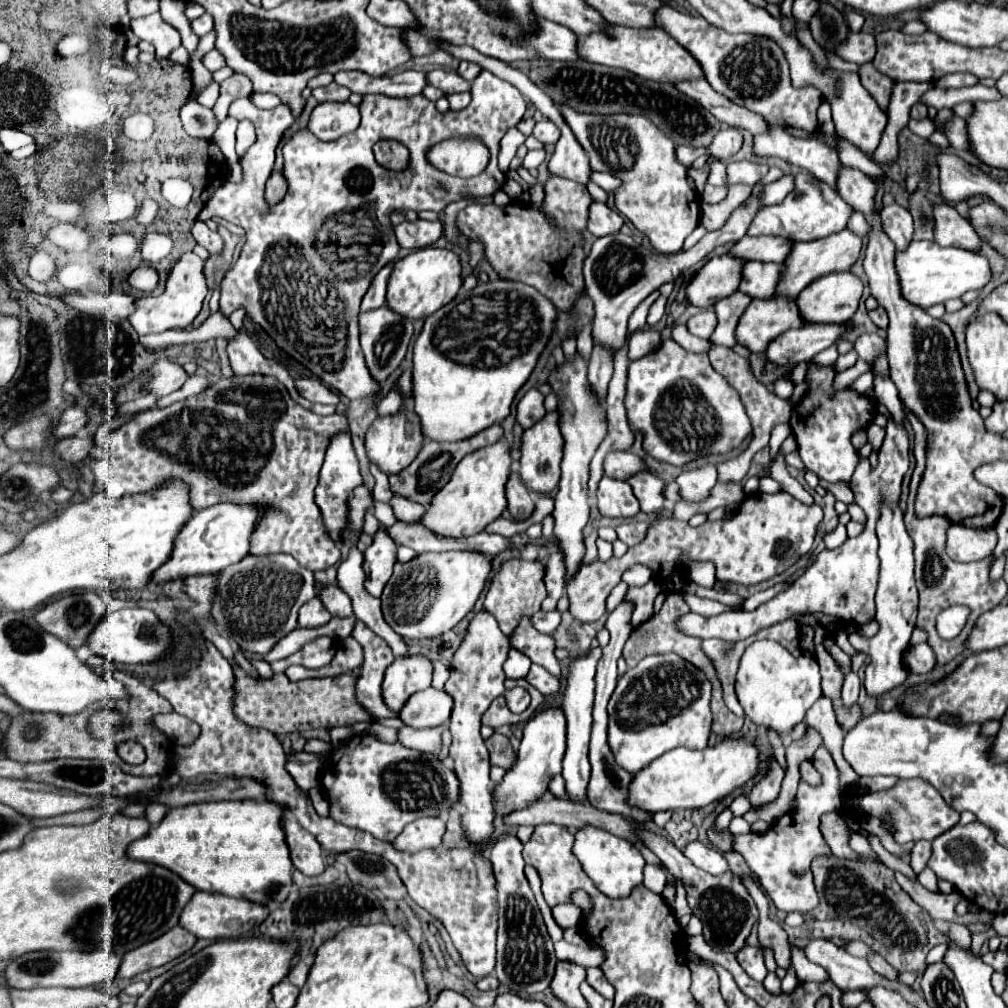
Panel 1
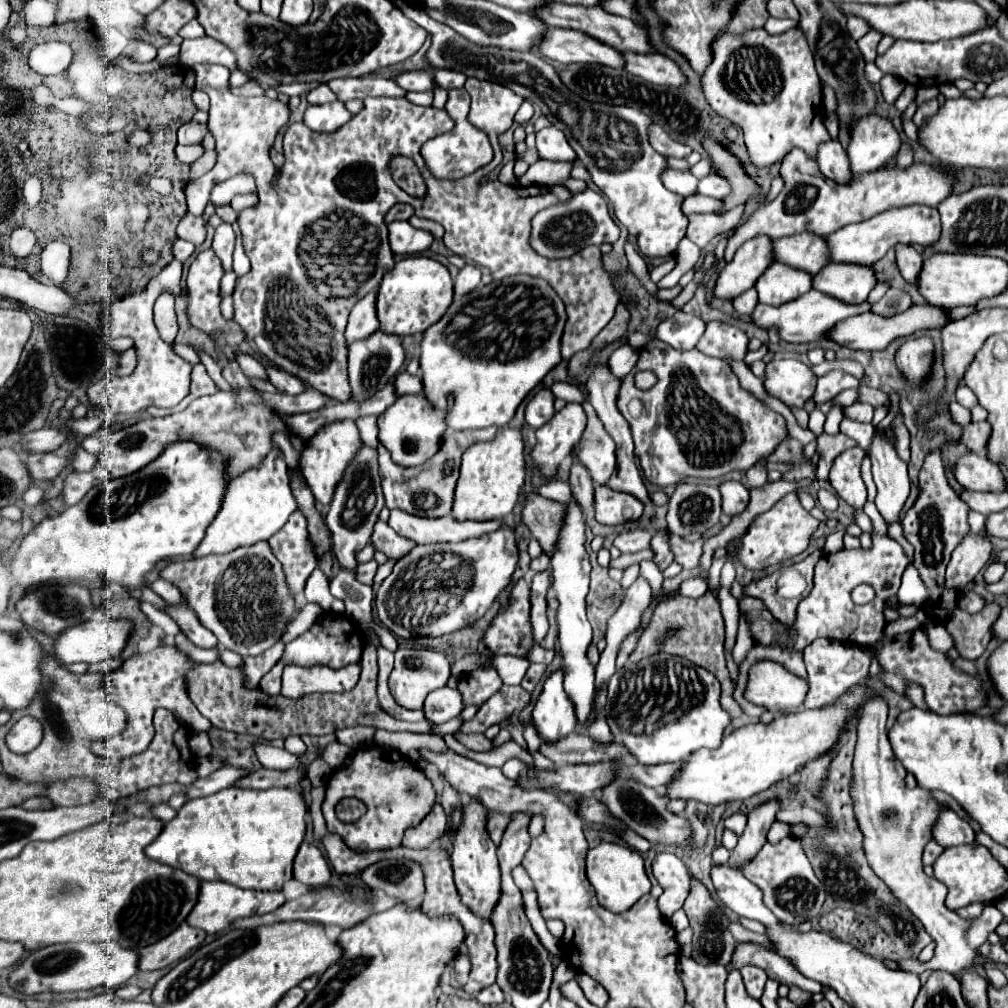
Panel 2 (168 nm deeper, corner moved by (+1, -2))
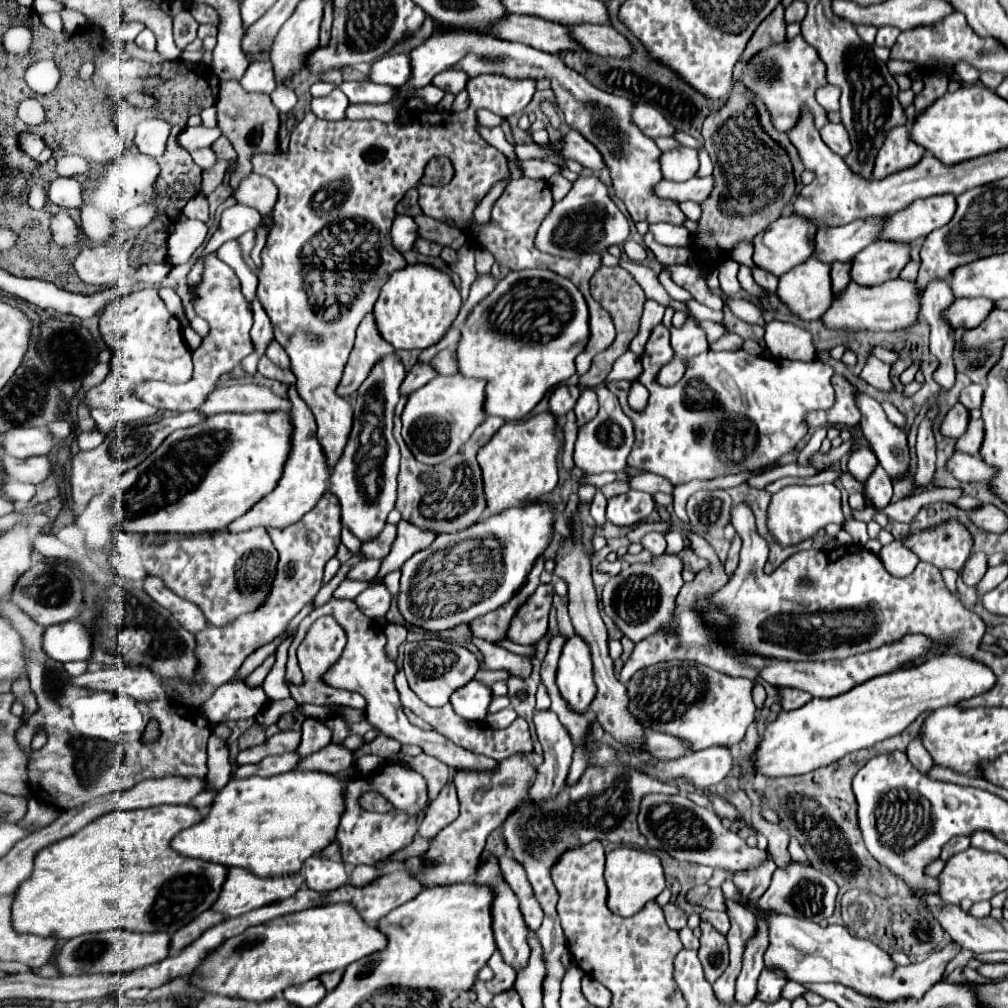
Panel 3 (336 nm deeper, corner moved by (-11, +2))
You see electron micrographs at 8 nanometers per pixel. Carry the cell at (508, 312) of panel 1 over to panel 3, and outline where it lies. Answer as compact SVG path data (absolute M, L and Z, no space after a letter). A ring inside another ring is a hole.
M533 268L509 272L499 280L495 290L473 308L461 328L461 340L455 354L463 376L487 380L485 412L489 416L501 416L503 420L521 420L541 402L549 388L569 380L575 374L575 358L585 350L587 342L589 308L579 288L551 270Z

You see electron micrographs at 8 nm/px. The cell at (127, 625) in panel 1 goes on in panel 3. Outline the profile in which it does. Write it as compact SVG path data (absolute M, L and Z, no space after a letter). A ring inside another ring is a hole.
M77 620L49 626L43 632L43 650L49 658L59 662L87 660L89 658L89 636L81 630Z

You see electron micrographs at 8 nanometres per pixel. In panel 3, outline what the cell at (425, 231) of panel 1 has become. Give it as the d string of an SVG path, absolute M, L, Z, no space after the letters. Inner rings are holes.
M397 214L393 220L393 230L391 230L391 238L393 238L393 246L399 252L407 252L413 248L415 240L417 240L417 224L413 222L411 216L405 214Z

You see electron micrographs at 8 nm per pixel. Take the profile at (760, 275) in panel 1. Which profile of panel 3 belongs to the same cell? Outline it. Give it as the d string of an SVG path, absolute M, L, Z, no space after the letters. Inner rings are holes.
M811 256L811 260L795 266L791 272L779 278L777 296L799 318L821 318L833 302L829 284L829 264Z

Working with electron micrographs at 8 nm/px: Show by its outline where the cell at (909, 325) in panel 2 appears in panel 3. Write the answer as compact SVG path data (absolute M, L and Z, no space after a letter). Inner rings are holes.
M959 298L945 316L949 316L949 324L953 324L955 330L965 330L977 328L993 312L993 308L995 304L989 298Z

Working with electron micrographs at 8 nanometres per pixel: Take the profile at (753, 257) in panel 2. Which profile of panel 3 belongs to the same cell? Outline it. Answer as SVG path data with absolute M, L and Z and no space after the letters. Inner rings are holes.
M781 216L779 220L775 220L765 232L761 232L761 236L757 236L757 240L753 242L755 244L755 254L753 254L753 260L759 268L775 274L775 276L781 276L785 272L789 272L791 268L803 264L805 260L809 260L813 256L813 240L815 240L815 232L817 232L817 226L809 220L805 220L803 216Z

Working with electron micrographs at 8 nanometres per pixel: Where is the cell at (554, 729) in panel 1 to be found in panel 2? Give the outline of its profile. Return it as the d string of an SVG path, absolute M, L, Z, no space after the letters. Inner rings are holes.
M563 670L553 672L543 686L543 692L533 710L533 726L541 738L549 744L565 738L573 732L577 718L573 716L573 704L563 690Z

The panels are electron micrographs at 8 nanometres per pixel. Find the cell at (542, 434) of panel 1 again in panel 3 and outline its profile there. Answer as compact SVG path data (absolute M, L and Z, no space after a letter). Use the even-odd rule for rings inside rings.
M583 388L581 396L575 404L575 416L577 416L577 424L585 424L589 422L599 410L599 402L597 402L597 394L591 388Z

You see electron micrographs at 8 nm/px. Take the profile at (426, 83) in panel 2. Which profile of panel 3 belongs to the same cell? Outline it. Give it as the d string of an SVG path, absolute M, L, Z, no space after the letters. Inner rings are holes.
M385 54L373 62L369 80L375 84L389 84L399 88L409 80L409 56L407 54Z

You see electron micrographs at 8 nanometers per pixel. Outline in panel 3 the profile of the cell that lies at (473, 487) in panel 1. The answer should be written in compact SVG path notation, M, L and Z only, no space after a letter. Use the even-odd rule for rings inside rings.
M543 412L519 422L505 422L499 432L479 450L477 462L483 470L489 512L501 512L511 506L525 506L529 500L549 494L557 486L557 458L561 438L555 434L557 418Z

